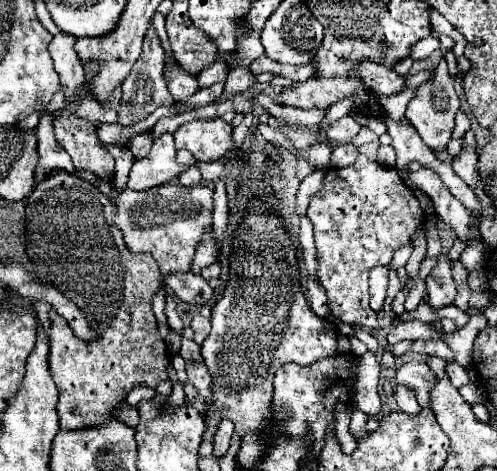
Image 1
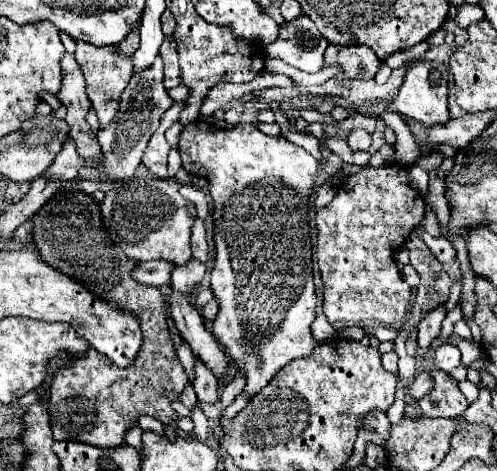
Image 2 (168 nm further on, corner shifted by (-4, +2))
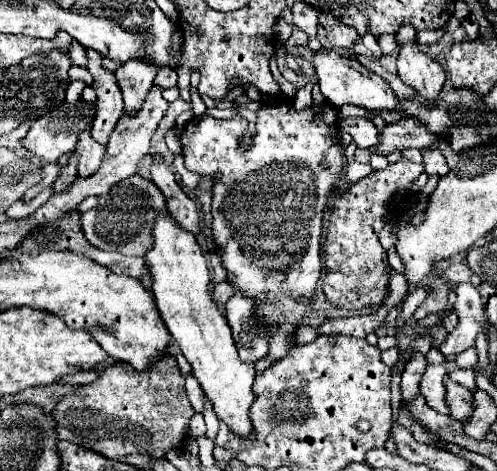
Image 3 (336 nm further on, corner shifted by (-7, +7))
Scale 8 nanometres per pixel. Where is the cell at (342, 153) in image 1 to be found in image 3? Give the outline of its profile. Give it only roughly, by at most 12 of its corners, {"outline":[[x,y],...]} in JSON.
{"outline":[[363,117],[339,119],[359,149],[377,145],[379,131]]}

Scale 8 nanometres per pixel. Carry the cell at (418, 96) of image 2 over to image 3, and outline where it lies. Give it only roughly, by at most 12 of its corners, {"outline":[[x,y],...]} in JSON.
{"outline":[[413,25],[397,39],[397,73],[425,101],[445,83],[443,67],[417,49]]}

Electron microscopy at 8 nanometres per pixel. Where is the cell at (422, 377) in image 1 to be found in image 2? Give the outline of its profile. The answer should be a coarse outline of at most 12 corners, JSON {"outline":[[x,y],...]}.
{"outline":[[432,370],[422,416],[456,418],[468,408],[458,380]]}

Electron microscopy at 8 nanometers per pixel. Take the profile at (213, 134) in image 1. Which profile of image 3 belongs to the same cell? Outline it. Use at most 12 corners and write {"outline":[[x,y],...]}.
{"outline":[[275,95],[195,117],[185,167],[213,179],[229,283],[293,347],[341,179],[337,109]]}

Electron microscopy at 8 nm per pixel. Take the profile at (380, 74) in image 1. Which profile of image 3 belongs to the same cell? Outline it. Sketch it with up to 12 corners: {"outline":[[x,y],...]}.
{"outline":[[319,13],[327,41],[353,47],[361,41],[355,29],[331,13]]}

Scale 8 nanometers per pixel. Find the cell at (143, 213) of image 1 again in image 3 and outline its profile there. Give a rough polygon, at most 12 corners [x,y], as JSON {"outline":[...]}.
{"outline":[[127,177],[81,215],[97,249],[143,257],[153,209],[153,181]]}

